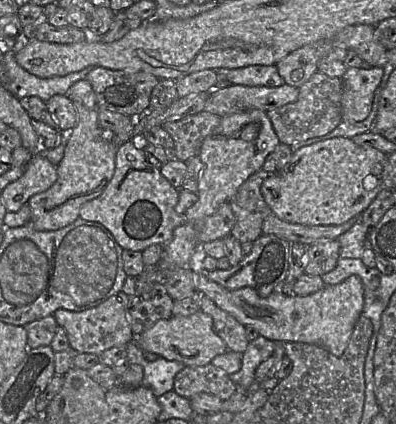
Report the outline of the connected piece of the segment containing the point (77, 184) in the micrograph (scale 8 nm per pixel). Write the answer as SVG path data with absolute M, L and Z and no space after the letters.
M73 102L77 123L66 135L64 155L57 164L57 180L46 191L28 200L31 209L30 225L38 231L61 229L79 217L82 204L99 196L114 174L117 147L109 133L99 125L96 109Z

